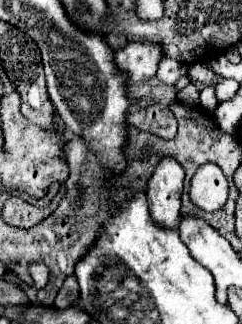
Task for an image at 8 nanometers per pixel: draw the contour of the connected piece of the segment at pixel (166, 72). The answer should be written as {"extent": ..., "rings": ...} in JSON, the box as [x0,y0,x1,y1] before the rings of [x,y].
{"extent":[156,59,188,85],"rings":[[[162,59],[162,63],[158,63],[156,77],[166,85],[174,85],[186,73],[188,73],[188,65],[182,65],[182,63],[174,61],[174,59]]]}

